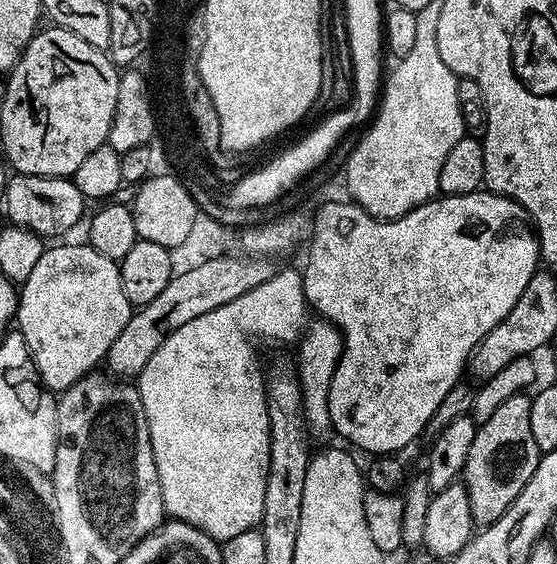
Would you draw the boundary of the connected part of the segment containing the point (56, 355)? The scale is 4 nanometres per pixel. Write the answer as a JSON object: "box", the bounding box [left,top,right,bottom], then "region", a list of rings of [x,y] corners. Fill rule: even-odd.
{"box":[16,244,132,392],"region":[[[89,244],[83,246],[54,246],[43,249],[36,268],[32,268],[28,280],[21,283],[16,311],[16,328],[24,336],[32,360],[38,369],[42,385],[51,392],[61,392],[76,384],[95,369],[112,348],[112,340],[124,332],[132,307],[124,296],[124,284],[120,280],[119,263],[113,258],[96,252]]]}

